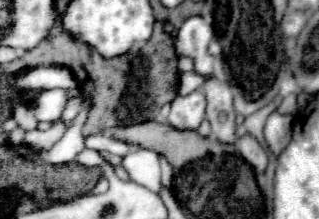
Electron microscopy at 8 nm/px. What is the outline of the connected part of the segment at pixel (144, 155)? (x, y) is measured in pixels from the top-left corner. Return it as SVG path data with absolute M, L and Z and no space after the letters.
M136 149L134 153L126 155L122 167L128 171L130 179L138 185L144 185L152 191L160 189L160 161L158 153L148 149Z

